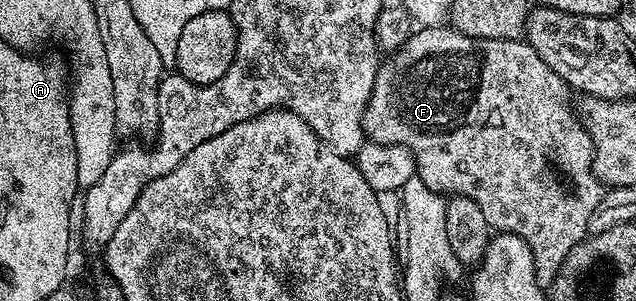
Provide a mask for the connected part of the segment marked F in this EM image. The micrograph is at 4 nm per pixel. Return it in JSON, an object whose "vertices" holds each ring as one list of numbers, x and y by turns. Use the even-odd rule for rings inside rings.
{"vertices":[[440,25,437,27,417,29,410,34,409,38,388,56,389,59,380,64,377,68,375,85,371,89,371,97,365,105,363,113,363,129,366,136,374,143,383,145,403,145,413,154,413,160,417,166,416,178,423,181,423,185,430,187,432,191,439,191,446,197,454,195,466,195,483,209,483,217,487,217,490,228,494,232,506,235,517,235,533,251,533,260,537,270,537,282,542,285,552,283,555,273,563,265,567,253,575,249,582,239,589,235,589,218,591,213,598,207,599,201,605,195,606,188,601,179,592,171,594,163,594,142,591,135,585,128,580,116,571,111,572,90,558,75,531,49,531,45,521,39,476,39,467,37,463,33,454,31,452,26],[547,151,564,151,565,154,579,158,579,183,573,187,573,196,568,199,565,191,549,176,549,159]]}

